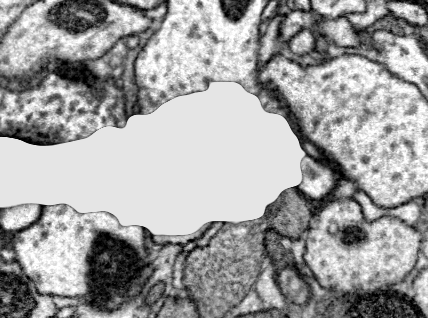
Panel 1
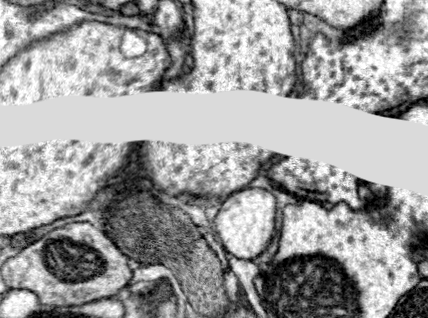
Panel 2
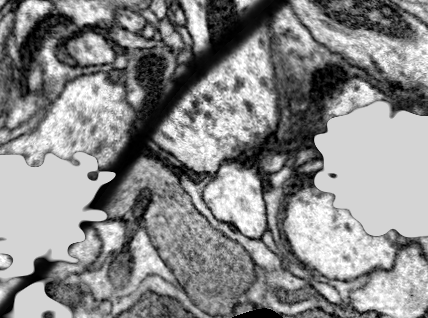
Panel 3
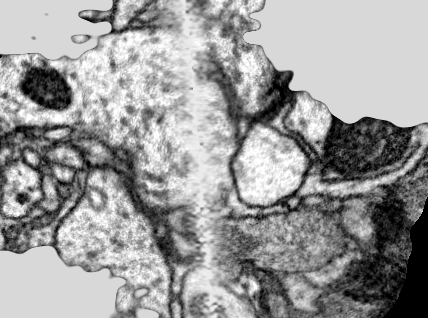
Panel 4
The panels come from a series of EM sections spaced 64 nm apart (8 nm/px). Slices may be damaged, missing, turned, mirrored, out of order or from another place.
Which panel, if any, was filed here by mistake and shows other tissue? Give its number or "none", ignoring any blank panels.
none

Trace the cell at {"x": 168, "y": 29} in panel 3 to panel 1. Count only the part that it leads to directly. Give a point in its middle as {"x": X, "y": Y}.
{"x": 270, "y": 44}

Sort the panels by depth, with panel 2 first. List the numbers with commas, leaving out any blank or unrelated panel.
2, 4, 1, 3

